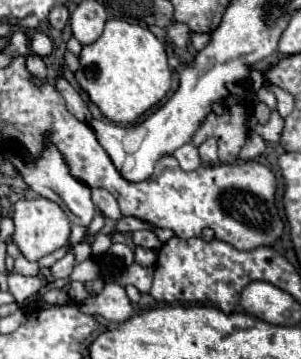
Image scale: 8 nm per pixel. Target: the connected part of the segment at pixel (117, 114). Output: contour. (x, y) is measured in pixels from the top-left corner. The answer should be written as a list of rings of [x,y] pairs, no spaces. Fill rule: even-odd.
[[[107,20],[101,38],[83,46],[79,62],[81,68],[75,72],[75,80],[101,114],[115,124],[135,122],[171,90],[171,72],[163,44],[147,28],[125,20]]]

